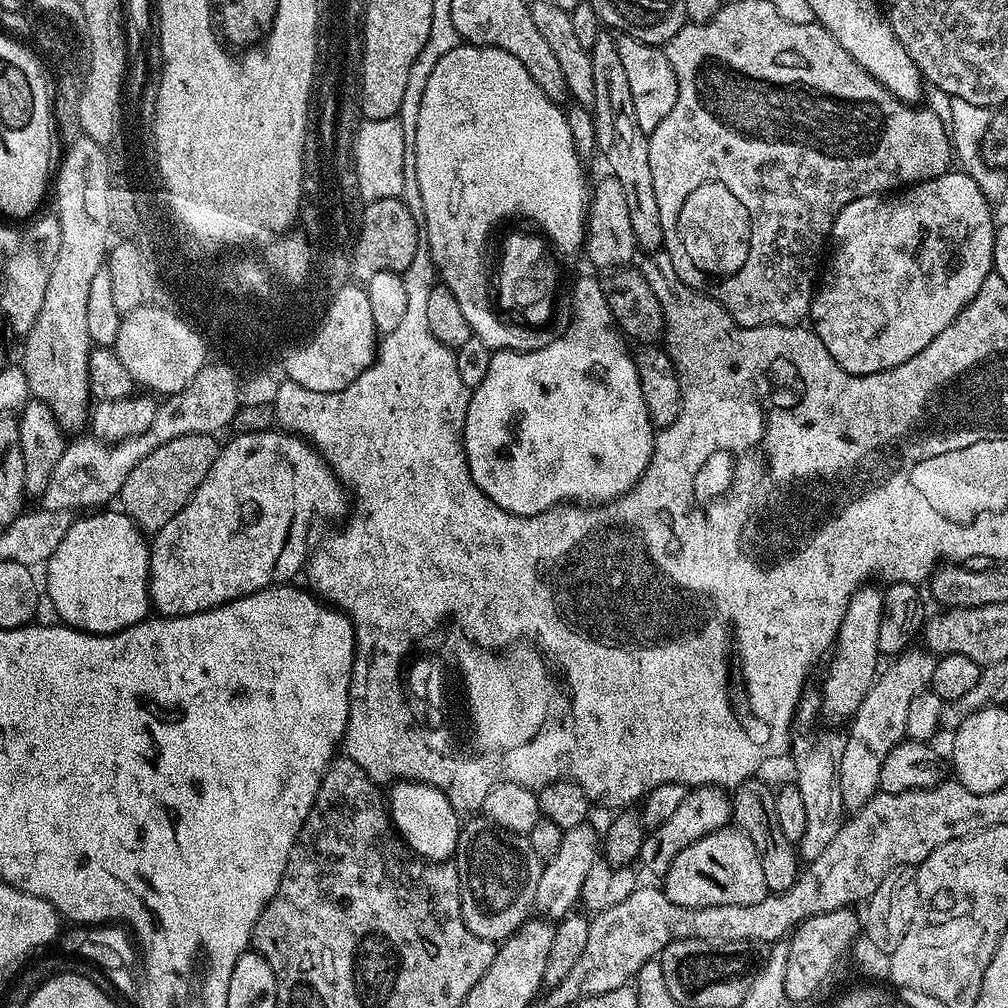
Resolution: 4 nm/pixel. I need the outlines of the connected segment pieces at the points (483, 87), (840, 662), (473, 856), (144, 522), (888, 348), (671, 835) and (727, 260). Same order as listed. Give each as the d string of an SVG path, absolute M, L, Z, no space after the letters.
M461 42L457 44L450 54L442 54L438 58L438 66L434 66L434 71L430 74L430 79L426 82L426 91L422 94L422 106L418 110L418 130L414 130L414 146L411 151L414 153L414 168L416 164L416 188L420 191L420 208L422 213L422 232L426 237L426 252L432 255L432 264L436 267L435 275L439 283L445 284L454 294L458 302L459 309L462 310L466 322L470 322L472 335L486 342L486 346L491 352L533 352L542 346L546 346L552 341L553 333L548 330L528 330L524 332L500 332L500 320L496 317L497 309L494 307L493 297L488 297L488 268L484 265L484 251L488 248L488 239L492 236L492 231L496 228L499 220L508 220L511 216L525 216L528 220L533 220L539 231L550 241L551 247L557 248L564 256L572 256L584 247L584 234L586 231L586 221L588 218L588 203L590 201L590 180L584 177L582 158L574 150L574 138L570 138L570 126L566 126L564 117L565 109L559 103L546 94L542 94L542 86L530 78L530 70L514 58L514 54L506 54L506 50L497 48L485 48L483 44L469 44Z
M862 586L850 598L850 602L846 606L846 614L842 618L842 626L838 630L834 641L834 647L831 649L830 657L832 661L828 664L828 673L824 676L824 685L818 688L820 693L820 716L828 719L832 726L840 726L849 718L856 715L858 706L862 706L862 698L866 698L866 694L870 690L870 686L876 681L878 675L878 667L876 663L882 660L880 651L878 650L878 626L882 626L882 606L884 605L883 591L878 587L868 588Z
M473 815L463 821L454 863L460 883L462 918L478 938L503 942L533 915L544 864L534 854L527 835L506 830L483 815Z
M186 434L182 438L174 438L174 442L158 446L154 454L146 454L146 458L130 470L126 482L122 482L118 504L142 532L155 535L174 518L178 510L185 508L198 486L202 486L202 478L210 474L210 466L214 466L218 451L216 440L215 435L206 434Z
M949 170L940 176L911 185L905 190L893 191L891 194L858 197L845 206L832 223L830 237L831 248L833 244L832 261L829 262L828 269L819 277L818 287L812 297L810 328L822 340L834 362L852 375L872 375L875 372L888 371L892 367L901 366L908 359L925 350L934 338L938 338L938 334L942 334L942 330L946 330L946 326L950 326L950 322L954 322L960 311L968 307L971 300L976 297L982 282L986 282L986 278L993 275L994 234L997 227L997 223L992 219L992 208L978 190L977 183L964 170Z
M704 784L701 788L693 788L688 792L686 798L682 798L678 810L674 810L674 814L670 818L666 818L666 822L662 822L662 826L651 829L645 835L639 863L644 864L645 870L653 872L656 878L663 877L664 873L670 870L674 858L678 858L678 854L682 854L682 850L686 850L686 846L694 846L694 842L698 842L698 838L706 838L706 834L714 834L719 828L729 827L731 820L732 802L725 789L715 788L713 784Z
M698 184L694 186L688 194L682 194L678 212L674 218L674 228L676 230L676 240L678 248L669 250L669 254L682 254L680 262L686 262L686 266L692 266L696 272L700 272L706 278L716 278L716 276L734 276L748 260L748 214L742 208L740 200L722 184Z

